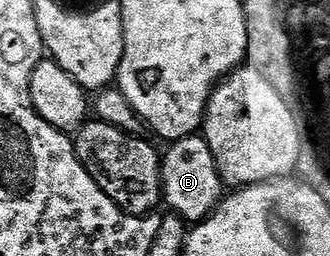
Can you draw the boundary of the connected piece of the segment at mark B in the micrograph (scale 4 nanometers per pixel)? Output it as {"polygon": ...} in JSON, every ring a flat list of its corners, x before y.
{"polygon":[[195,134,185,139,172,141,162,154,163,201,170,212,188,226,194,227,207,220,225,196,225,186,217,171,213,151,201,135]]}

